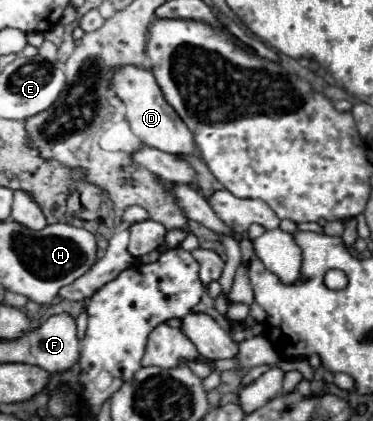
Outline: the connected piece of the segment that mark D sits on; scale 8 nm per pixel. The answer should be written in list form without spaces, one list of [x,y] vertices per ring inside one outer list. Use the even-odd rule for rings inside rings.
[[[127,66],[119,68],[115,72],[115,80],[111,82],[115,94],[125,102],[127,106],[127,122],[131,130],[151,148],[157,148],[161,152],[169,152],[175,156],[191,156],[197,154],[197,144],[189,132],[189,128],[179,120],[177,112],[163,100],[163,94],[159,92],[159,86],[155,84],[155,78],[149,70]]]

